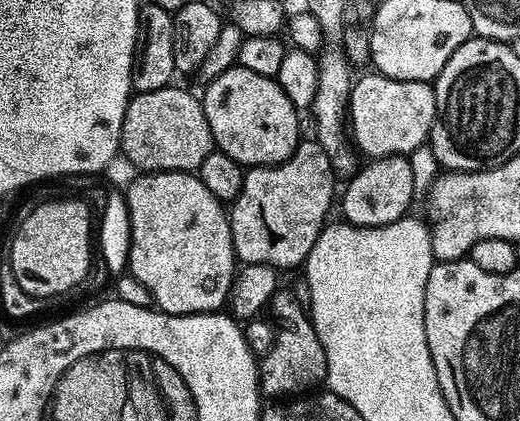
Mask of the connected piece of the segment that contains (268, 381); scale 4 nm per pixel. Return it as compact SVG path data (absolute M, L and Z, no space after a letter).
M289 289L278 290L269 302L269 309L274 313L272 316L275 318L276 331L273 349L259 363L262 394L267 397L289 397L316 388L317 383L325 381L327 359L323 345L315 334L312 320L295 301L293 292Z

